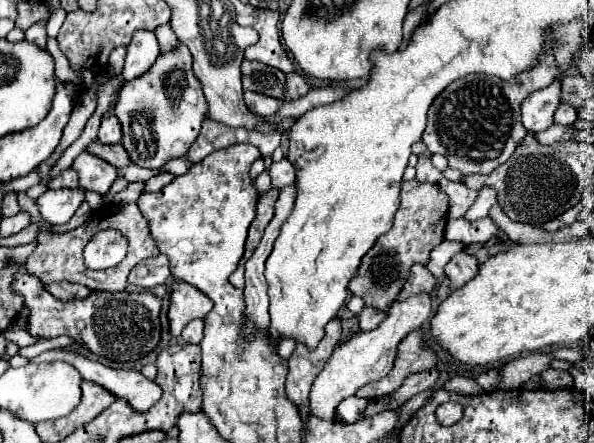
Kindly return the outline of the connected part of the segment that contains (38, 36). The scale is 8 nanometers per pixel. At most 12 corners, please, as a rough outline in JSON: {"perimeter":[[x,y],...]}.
{"perimeter":[[35,23],[25,31],[25,41],[47,47],[45,23]]}

